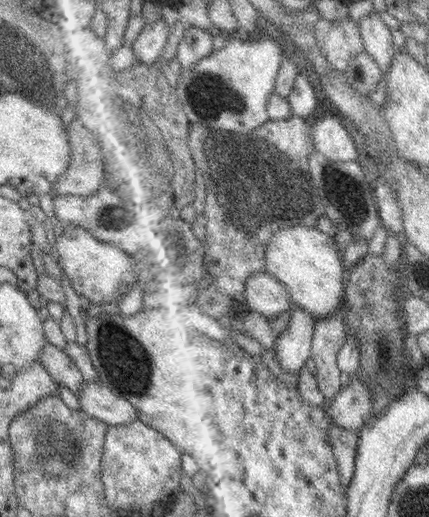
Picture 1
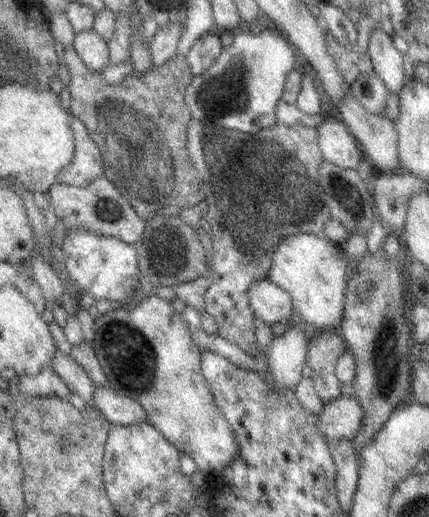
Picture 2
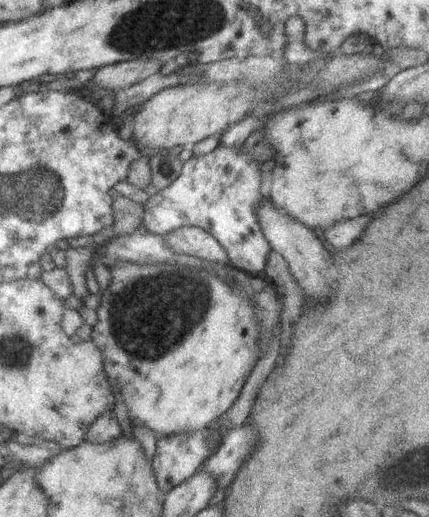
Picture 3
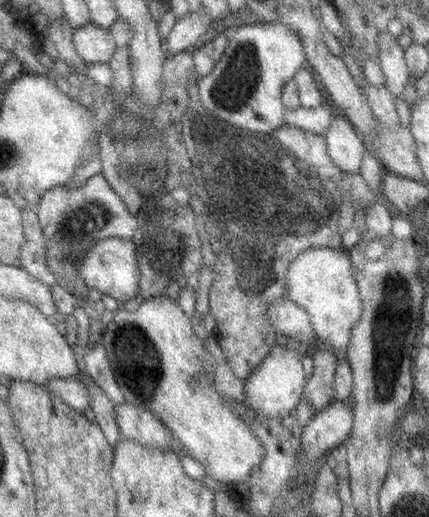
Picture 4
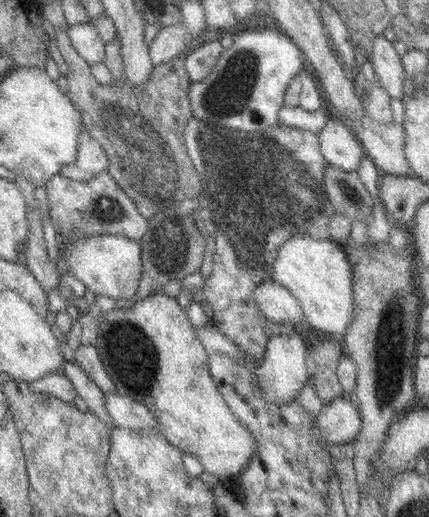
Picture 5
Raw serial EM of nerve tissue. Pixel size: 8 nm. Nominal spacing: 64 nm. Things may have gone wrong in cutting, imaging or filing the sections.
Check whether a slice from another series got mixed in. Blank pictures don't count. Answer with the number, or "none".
3

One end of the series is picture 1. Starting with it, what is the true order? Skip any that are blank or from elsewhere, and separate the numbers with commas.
1, 2, 5, 4

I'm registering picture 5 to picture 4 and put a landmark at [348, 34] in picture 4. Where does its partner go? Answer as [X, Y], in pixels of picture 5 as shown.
[351, 42]

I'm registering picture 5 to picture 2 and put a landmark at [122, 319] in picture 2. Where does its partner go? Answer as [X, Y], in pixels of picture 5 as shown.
[121, 316]

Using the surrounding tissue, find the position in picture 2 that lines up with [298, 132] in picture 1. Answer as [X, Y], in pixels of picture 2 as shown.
[303, 135]

